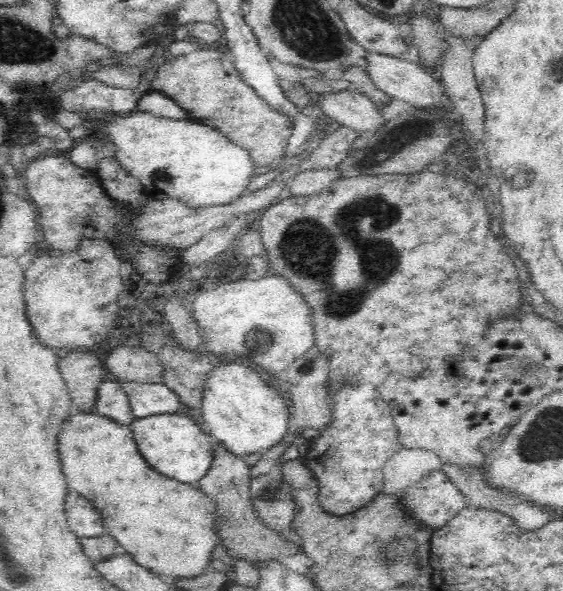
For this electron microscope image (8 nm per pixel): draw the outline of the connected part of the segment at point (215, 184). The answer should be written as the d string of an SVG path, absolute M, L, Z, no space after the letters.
M135 108L129 110L129 114L114 113L99 130L103 130L115 145L114 156L119 161L119 166L141 181L147 196L155 200L177 198L190 206L229 204L247 192L255 169L245 148L233 144L226 134L211 125L191 122L190 118L157 117L153 113Z

